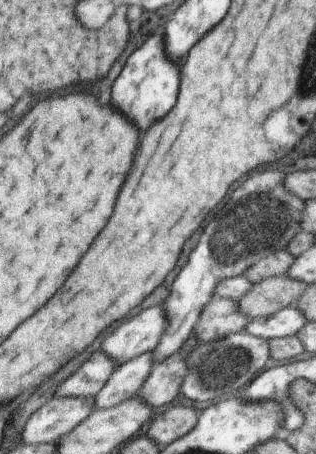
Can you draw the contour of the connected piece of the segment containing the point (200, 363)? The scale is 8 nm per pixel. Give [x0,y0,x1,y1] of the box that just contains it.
[182,330,270,401]

